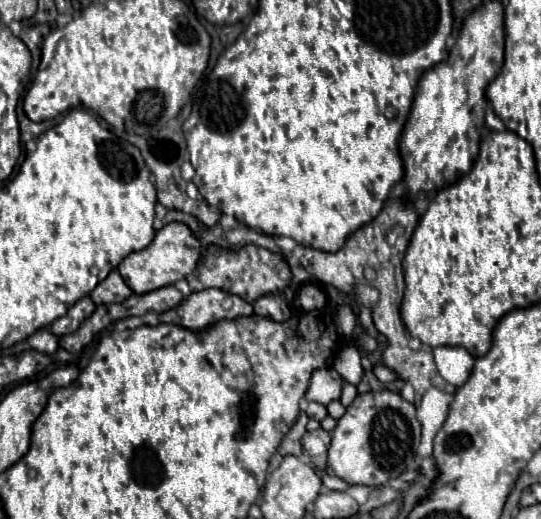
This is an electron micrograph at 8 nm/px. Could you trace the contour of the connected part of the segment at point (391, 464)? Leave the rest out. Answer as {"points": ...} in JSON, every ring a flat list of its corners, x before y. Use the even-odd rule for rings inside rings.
{"points":[[380,390,358,394,346,408,346,414,332,430,332,444,328,448,328,468,332,474,350,484,378,486,400,476,410,462,414,462,420,444,420,422,414,404,406,402,398,392]]}

